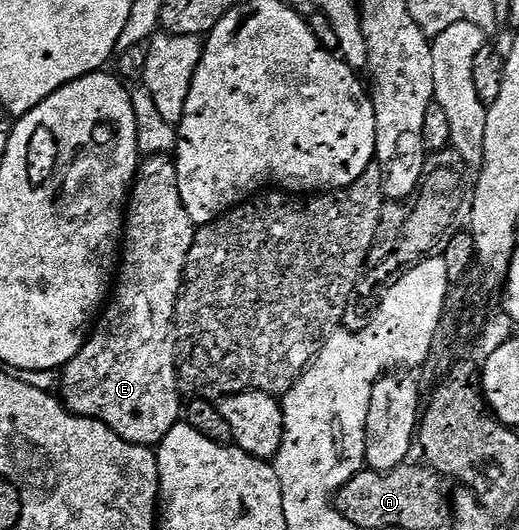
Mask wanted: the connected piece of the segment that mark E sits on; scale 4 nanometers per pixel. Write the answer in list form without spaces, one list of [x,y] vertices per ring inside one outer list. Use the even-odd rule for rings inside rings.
[[[170,154],[146,156],[140,162],[139,171],[135,175],[135,182],[132,183],[129,192],[128,206],[124,218],[124,237],[121,241],[119,264],[113,285],[113,296],[96,320],[87,344],[79,350],[77,357],[73,357],[73,361],[69,361],[66,367],[62,368],[61,378],[57,383],[58,394],[61,396],[61,402],[67,410],[86,419],[101,421],[109,429],[113,429],[113,433],[117,433],[117,437],[121,437],[133,445],[141,445],[152,449],[158,448],[164,437],[169,433],[169,429],[174,427],[181,419],[181,403],[179,407],[181,392],[179,390],[178,373],[178,336],[174,332],[174,320],[176,303],[179,300],[183,283],[184,265],[187,263],[189,249],[192,248],[192,243],[195,240],[195,233],[196,228],[185,211],[184,202],[181,201],[181,193],[177,189],[177,169],[175,168],[174,158]]]

